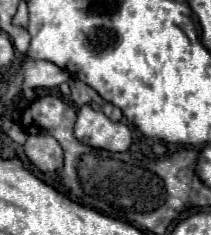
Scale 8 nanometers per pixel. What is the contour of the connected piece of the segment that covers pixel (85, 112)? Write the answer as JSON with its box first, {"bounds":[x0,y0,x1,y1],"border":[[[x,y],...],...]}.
{"bounds":[74,106,132,152],"border":[[[82,106],[78,110],[74,136],[82,144],[108,152],[126,152],[132,142],[130,128],[126,124],[112,122],[104,112],[96,112],[90,106]]]}

